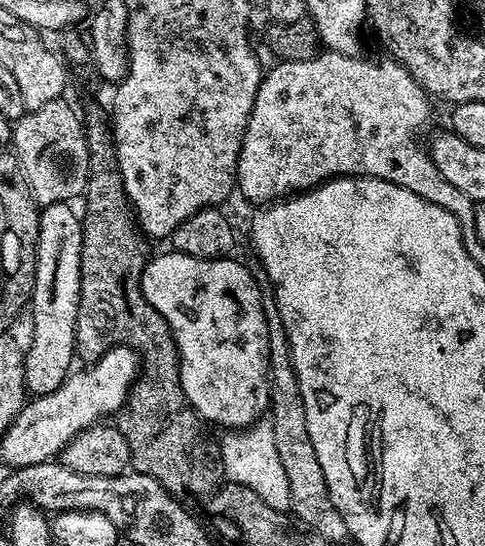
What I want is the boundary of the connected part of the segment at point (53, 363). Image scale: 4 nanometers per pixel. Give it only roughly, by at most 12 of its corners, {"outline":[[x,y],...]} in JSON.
{"outline":[[40,211],[29,395],[65,385],[76,348],[84,227]]}

